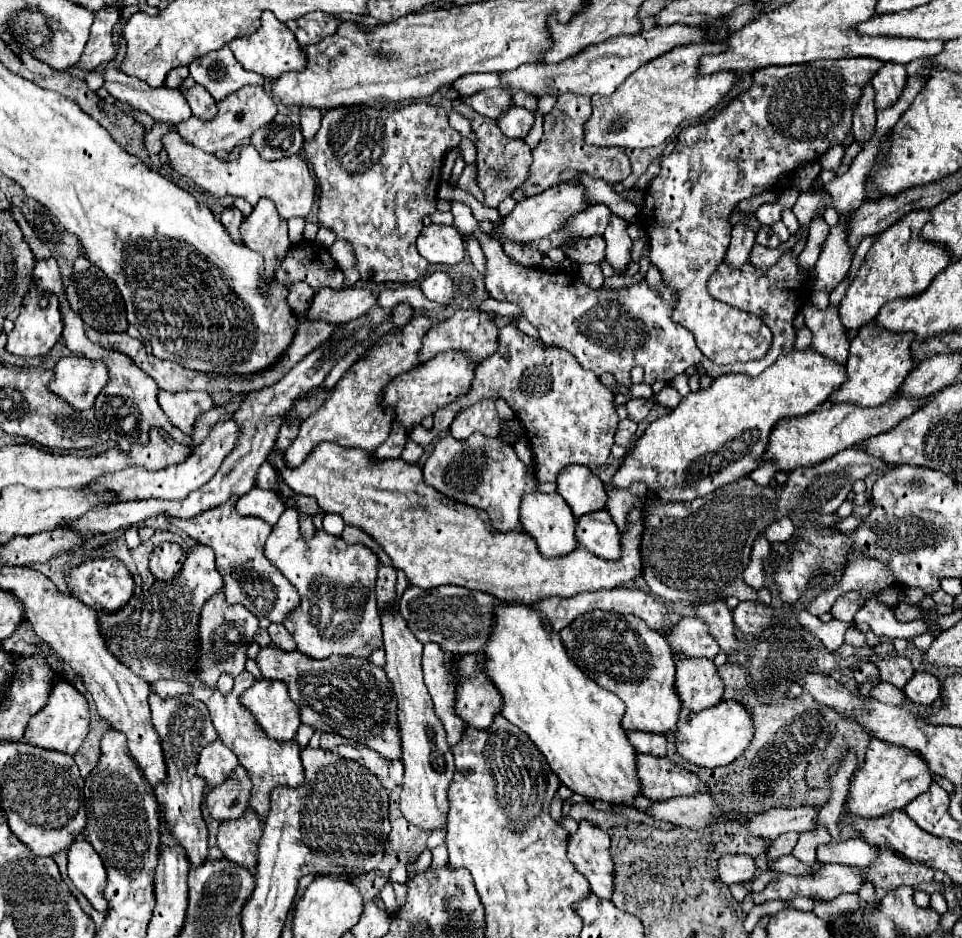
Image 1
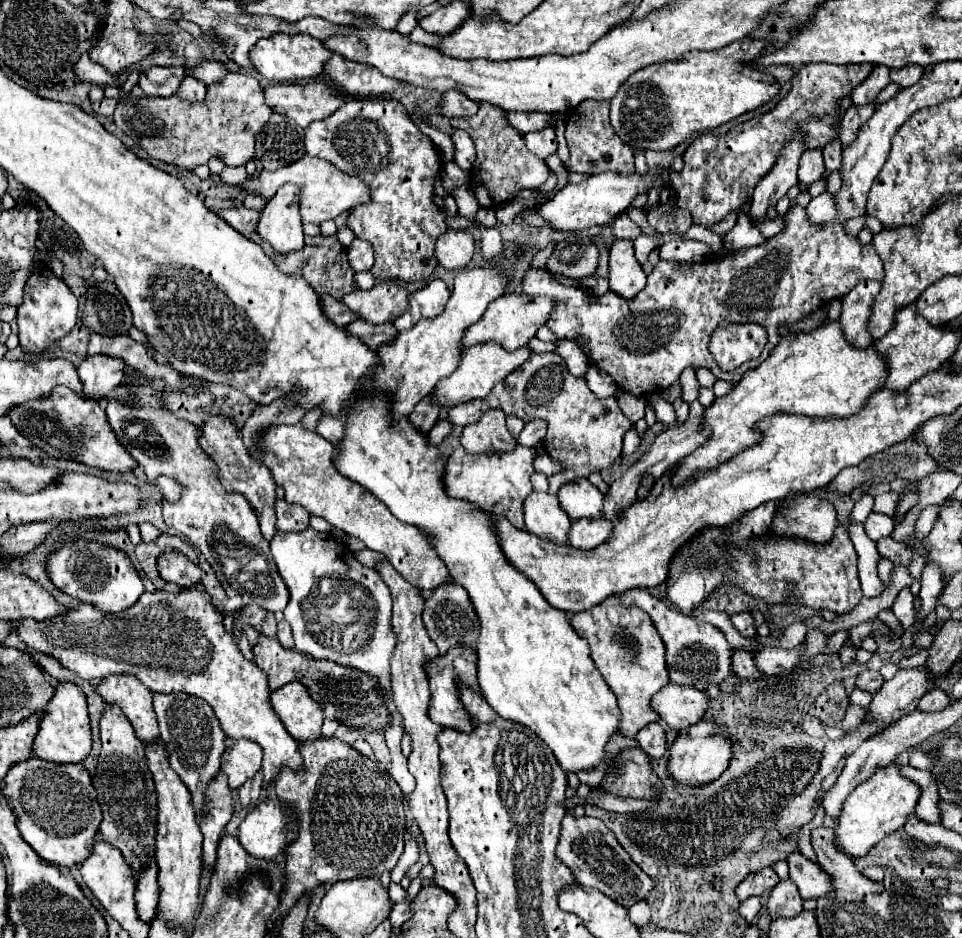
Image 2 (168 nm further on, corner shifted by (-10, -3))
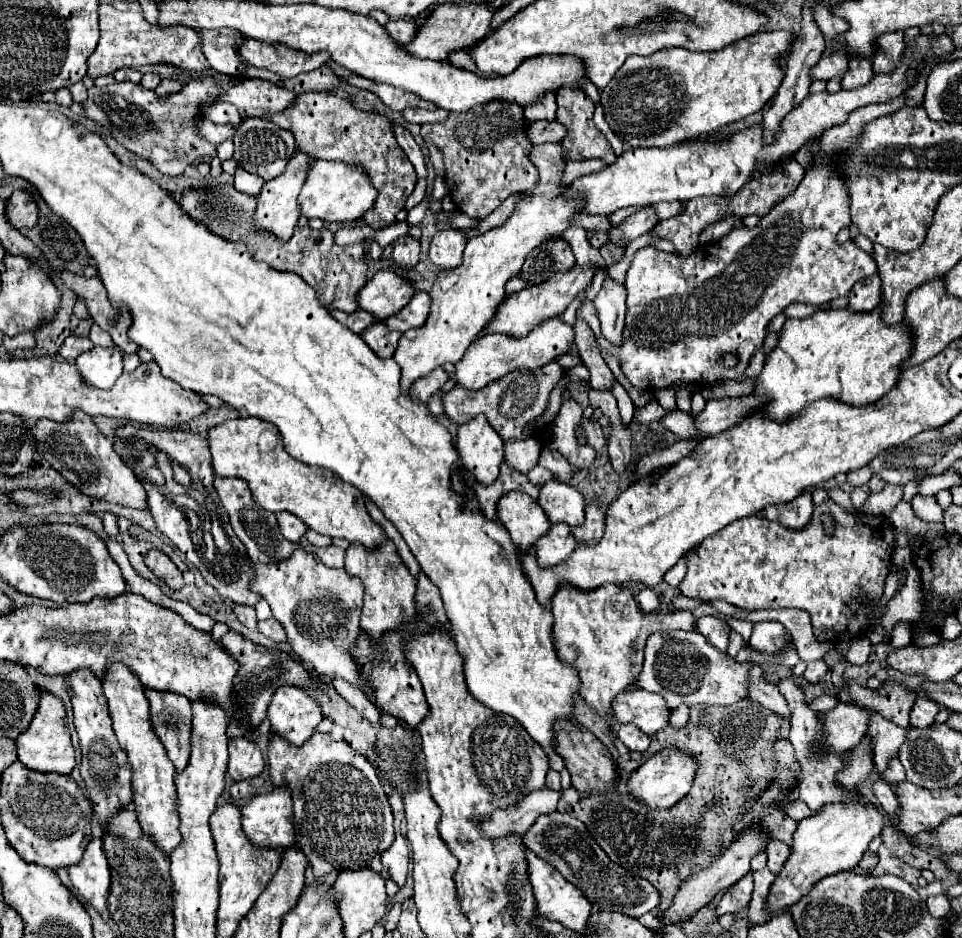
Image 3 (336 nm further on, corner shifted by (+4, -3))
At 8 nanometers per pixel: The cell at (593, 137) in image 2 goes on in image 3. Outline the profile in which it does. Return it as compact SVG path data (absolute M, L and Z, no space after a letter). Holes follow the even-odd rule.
M574 88L558 90L556 92L556 102L558 102L556 120L562 126L566 126L566 138L560 140L566 160L568 162L578 162L578 160L586 160L586 158L600 158L606 164L614 164L616 154L614 154L612 146L608 146L606 136L592 122L592 114L594 114L594 108L596 108L594 102L582 90L574 90Z

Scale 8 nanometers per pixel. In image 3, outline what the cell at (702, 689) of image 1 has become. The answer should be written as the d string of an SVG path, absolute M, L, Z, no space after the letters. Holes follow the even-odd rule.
M642 688L622 692L612 702L612 716L618 722L636 724L648 736L654 736L658 730L668 726L670 712L672 710L666 708L662 696Z

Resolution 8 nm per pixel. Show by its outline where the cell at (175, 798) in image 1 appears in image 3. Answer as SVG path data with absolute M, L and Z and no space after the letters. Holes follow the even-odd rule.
M146 690L150 702L150 722L164 744L176 772L184 772L190 760L190 700L174 692Z

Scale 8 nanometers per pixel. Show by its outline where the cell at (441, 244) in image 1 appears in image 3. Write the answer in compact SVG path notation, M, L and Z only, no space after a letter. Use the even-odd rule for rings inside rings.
M446 228L438 230L430 242L430 252L428 258L438 266L438 268L456 268L462 262L462 250L466 246L466 238L460 230L456 228Z

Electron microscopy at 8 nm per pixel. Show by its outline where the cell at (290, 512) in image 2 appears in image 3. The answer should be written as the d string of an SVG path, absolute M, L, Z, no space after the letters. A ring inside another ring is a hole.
M278 512L276 518L278 518L278 526L282 528L282 536L286 536L286 540L290 542L298 542L308 530L306 524L302 524L302 520L292 516L290 512Z

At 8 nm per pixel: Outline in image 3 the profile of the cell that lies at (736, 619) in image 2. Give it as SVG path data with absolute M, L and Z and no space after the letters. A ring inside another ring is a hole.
M702 616L702 618L698 618L696 620L696 632L706 636L706 640L710 644L714 644L714 648L718 648L720 652L726 652L730 626L722 618L716 618L716 616Z

